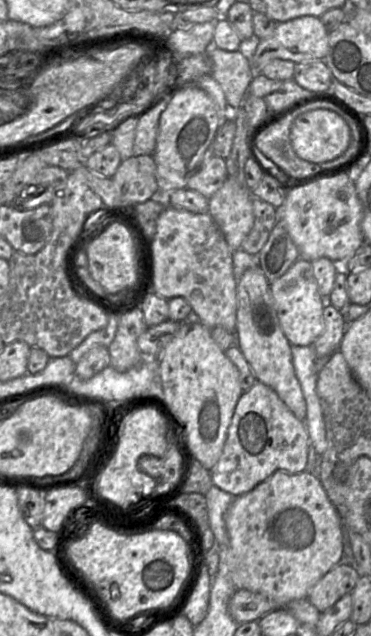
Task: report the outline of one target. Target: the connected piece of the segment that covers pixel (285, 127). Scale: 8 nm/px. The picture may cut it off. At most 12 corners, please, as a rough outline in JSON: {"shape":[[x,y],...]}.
{"shape":[[292,112],[256,139],[258,152],[289,175],[322,169],[298,157],[290,142]]}

